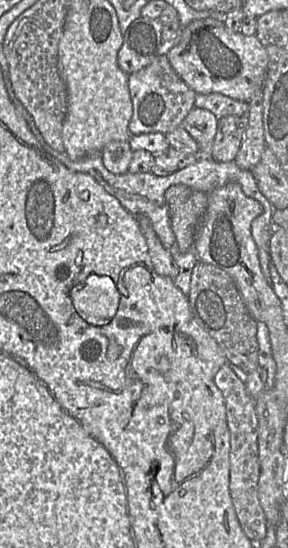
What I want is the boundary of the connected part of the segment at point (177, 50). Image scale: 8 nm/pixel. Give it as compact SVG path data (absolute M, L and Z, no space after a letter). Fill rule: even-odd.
M213 18L195 20L195 21L192 21L190 24L188 24L187 26L183 27L176 44L174 45L174 47L172 47L169 50L169 52L166 55L175 72L197 94L221 93L223 95L226 95L232 99L239 100L239 101L249 101L252 99L252 97L255 95L257 90L264 85L267 71L268 71L268 61L269 61L268 53L265 47L260 42L260 40L256 37L256 35L246 36L240 32L229 30L225 26L223 21L213 19Z

